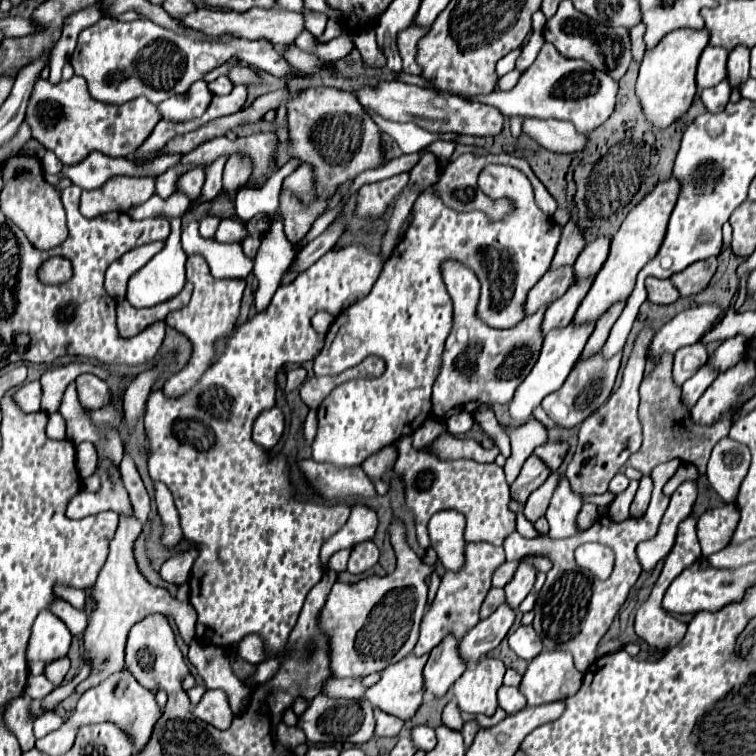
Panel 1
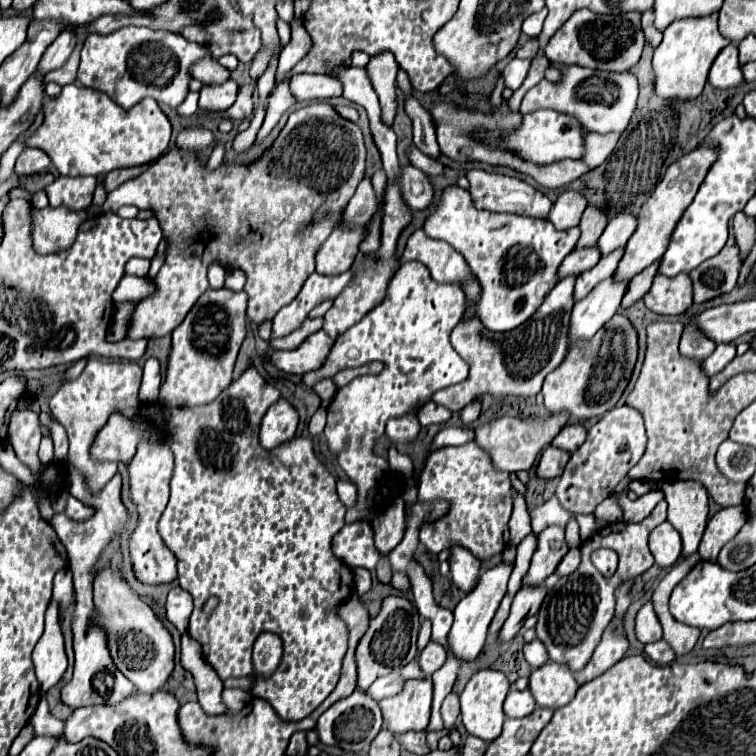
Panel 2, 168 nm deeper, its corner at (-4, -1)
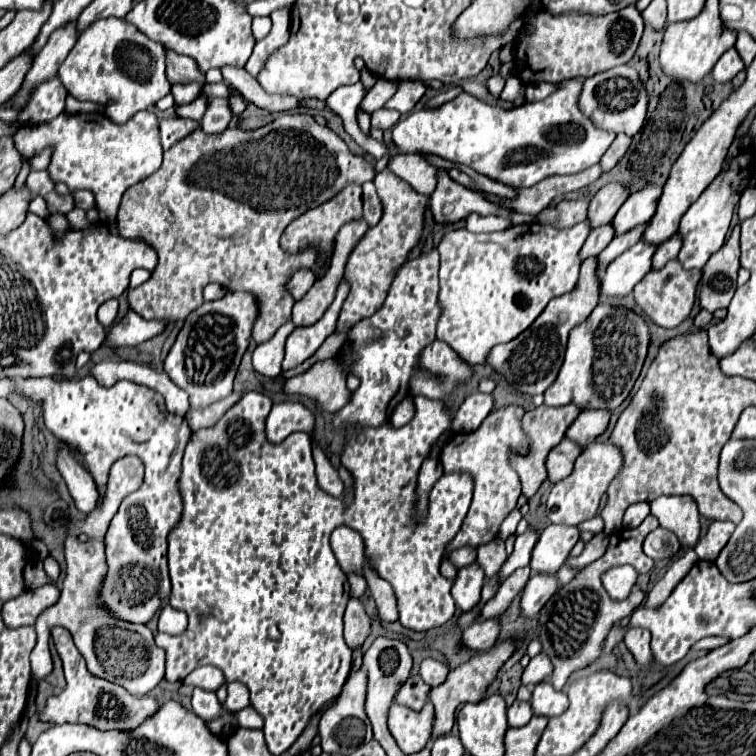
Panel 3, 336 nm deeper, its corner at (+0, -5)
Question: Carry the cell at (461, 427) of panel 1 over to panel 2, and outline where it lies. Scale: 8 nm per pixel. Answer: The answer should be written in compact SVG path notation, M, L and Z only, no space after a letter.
M477 401L469 403L467 407L463 407L461 409L461 421L463 421L463 425L471 425L479 417L479 413L481 413L481 405Z

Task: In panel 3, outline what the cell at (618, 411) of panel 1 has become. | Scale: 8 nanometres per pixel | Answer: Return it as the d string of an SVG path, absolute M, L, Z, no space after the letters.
M609 441L607 443L591 443L591 445L587 445L585 451L575 461L573 473L567 479L555 483L555 487L549 493L547 513L549 513L551 523L579 525L579 523L595 517L599 501L605 495L607 485L611 483L611 479L619 473L621 463L623 463L621 451L615 445L611 445Z

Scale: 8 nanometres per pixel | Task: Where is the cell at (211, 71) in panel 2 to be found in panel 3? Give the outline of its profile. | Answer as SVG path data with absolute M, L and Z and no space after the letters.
M167 49L167 79L169 83L189 83L189 81L205 81L205 75L197 69L191 57Z

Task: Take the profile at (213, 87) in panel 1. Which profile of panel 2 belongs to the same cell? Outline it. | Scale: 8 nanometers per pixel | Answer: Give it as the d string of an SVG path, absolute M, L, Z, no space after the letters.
M225 81L223 85L203 85L201 97L199 97L199 107L201 109L211 109L211 111L221 111L233 105L237 97L237 83L235 81Z

